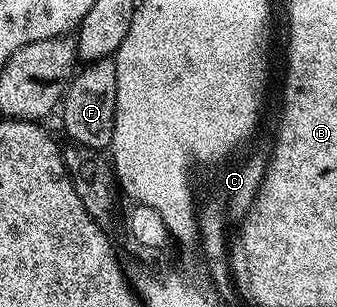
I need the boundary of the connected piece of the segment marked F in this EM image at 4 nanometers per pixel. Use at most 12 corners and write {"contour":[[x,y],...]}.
{"contour":[[86,62],[59,104],[72,142],[104,152],[117,112],[117,64]]}

